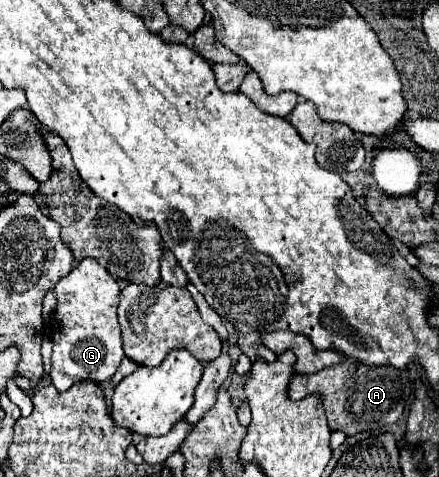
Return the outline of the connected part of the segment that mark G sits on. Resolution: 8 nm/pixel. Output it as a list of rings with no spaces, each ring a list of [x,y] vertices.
[[[83,258],[55,286],[57,312],[53,314],[53,366],[49,378],[57,390],[69,390],[79,380],[105,382],[125,358],[117,324],[119,282],[93,258]]]

